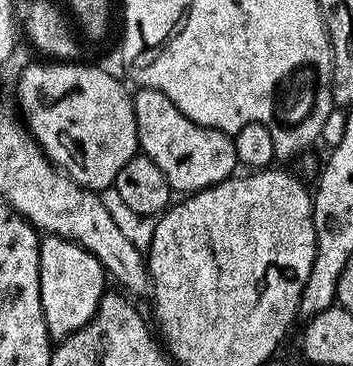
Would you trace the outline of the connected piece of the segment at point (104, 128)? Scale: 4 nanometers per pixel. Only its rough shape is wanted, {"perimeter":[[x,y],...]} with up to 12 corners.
{"perimeter":[[92,64],[26,65],[23,123],[83,188],[138,152],[133,93]]}

